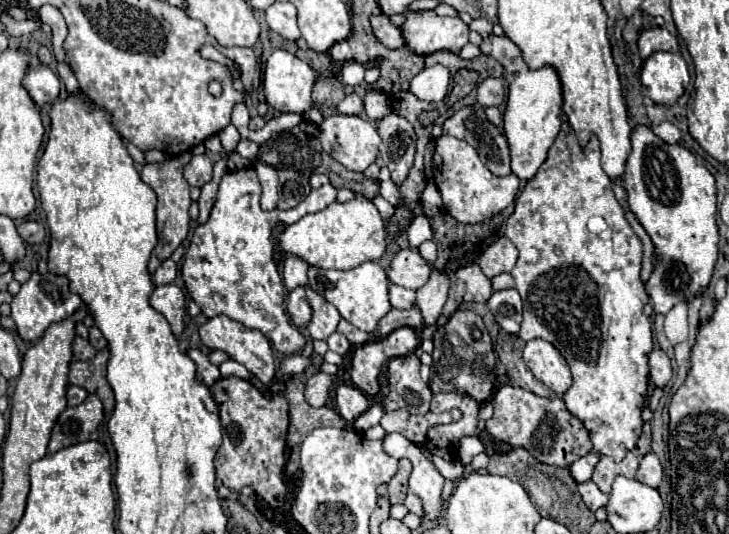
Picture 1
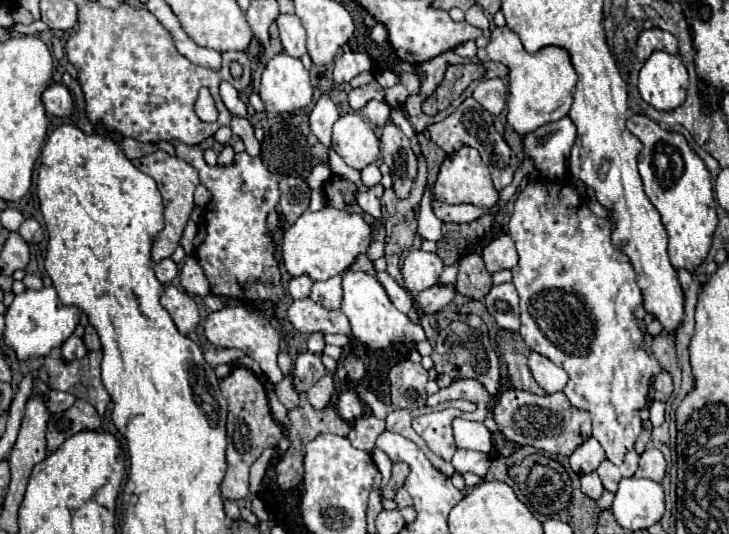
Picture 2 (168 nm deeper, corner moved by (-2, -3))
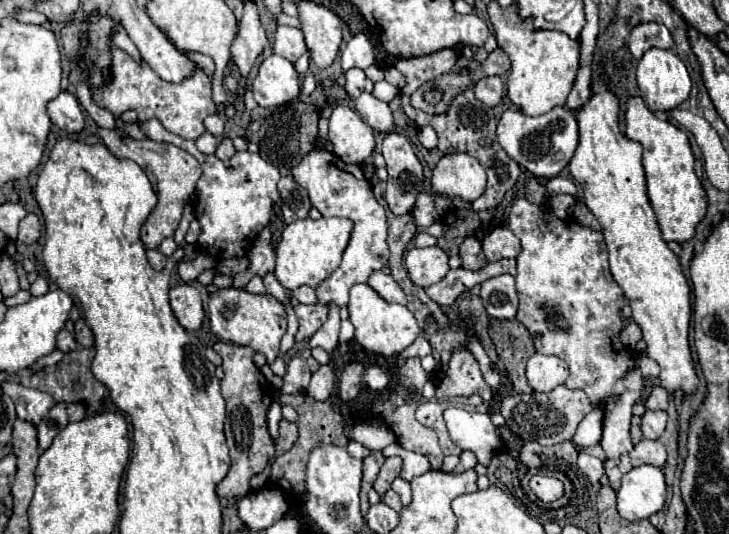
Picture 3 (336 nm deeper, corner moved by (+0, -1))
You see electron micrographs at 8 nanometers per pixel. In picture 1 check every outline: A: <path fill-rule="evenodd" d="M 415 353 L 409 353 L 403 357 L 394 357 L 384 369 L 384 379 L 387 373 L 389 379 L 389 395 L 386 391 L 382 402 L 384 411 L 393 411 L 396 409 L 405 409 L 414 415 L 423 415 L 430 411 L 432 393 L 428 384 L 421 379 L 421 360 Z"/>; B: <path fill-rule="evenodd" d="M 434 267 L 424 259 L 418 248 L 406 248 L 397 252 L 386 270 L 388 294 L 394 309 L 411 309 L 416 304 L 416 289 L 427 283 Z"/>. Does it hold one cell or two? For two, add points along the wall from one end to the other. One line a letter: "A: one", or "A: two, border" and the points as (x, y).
A: one
B: two, border (389, 282), (394, 282), (415, 291)

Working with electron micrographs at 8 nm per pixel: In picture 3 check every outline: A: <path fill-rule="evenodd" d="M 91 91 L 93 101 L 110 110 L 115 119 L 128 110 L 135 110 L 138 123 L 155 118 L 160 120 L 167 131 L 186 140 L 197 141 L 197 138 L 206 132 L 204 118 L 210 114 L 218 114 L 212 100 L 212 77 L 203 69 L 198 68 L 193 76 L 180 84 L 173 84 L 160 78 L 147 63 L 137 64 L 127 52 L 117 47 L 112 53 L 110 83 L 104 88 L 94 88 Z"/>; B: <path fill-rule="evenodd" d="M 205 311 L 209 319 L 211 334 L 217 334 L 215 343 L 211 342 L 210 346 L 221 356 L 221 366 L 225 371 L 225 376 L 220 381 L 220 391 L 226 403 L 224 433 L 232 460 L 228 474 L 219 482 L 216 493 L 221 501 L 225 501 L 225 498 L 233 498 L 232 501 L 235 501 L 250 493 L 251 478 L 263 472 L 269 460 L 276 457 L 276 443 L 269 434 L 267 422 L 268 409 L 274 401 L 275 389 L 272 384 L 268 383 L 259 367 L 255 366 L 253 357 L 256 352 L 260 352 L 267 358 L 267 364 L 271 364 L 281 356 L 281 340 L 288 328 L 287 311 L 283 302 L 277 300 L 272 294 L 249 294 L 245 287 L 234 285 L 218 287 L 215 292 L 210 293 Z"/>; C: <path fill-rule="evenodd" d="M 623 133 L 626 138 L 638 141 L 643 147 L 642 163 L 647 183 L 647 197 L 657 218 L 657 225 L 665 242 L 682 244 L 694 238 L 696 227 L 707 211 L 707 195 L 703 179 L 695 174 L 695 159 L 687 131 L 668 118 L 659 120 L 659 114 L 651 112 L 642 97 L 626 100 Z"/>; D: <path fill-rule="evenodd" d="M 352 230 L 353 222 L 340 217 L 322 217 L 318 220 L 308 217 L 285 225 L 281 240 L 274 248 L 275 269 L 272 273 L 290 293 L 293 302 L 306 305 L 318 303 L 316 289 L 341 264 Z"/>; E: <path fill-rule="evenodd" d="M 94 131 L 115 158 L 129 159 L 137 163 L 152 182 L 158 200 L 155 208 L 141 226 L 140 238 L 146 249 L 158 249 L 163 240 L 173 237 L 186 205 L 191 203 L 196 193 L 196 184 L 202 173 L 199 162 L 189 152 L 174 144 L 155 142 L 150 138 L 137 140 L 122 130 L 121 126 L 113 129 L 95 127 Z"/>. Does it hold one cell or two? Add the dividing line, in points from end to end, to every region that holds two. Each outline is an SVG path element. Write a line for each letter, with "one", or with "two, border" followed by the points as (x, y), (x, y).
A: one
B: two, border (216, 339), (247, 345), (255, 352)
C: one
D: two, border (315, 289), (308, 285), (300, 285), (289, 292)
E: one

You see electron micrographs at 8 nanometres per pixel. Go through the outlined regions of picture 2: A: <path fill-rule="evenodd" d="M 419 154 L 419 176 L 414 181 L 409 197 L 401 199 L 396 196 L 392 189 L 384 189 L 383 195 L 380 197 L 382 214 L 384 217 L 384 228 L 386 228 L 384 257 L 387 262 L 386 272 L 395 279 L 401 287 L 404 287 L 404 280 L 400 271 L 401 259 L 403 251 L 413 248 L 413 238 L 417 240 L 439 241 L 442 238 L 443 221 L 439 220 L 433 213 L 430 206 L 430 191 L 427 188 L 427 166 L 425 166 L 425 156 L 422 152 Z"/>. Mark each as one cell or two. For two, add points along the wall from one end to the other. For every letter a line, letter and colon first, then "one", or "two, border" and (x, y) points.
A: two, border (427, 188), (423, 192), (416, 220), (415, 234), (417, 237)

